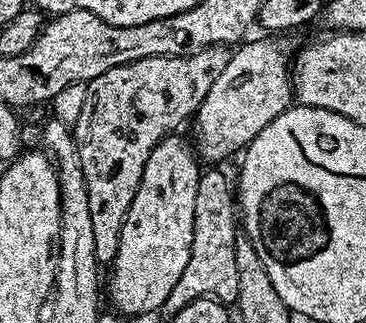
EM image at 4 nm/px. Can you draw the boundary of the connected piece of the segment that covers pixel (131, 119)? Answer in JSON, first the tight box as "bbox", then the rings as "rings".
{"bbox":[73,44,231,265],"rings":[[[214,44],[188,56],[154,56],[113,66],[113,70],[105,70],[105,74],[86,81],[87,93],[79,108],[79,117],[73,123],[73,131],[81,170],[85,174],[85,186],[89,190],[93,239],[100,265],[110,265],[115,259],[117,246],[121,242],[121,226],[137,194],[137,186],[141,182],[145,162],[149,162],[149,154],[168,134],[176,131],[178,124],[186,120],[188,123],[194,117],[201,102],[205,102],[205,94],[209,94],[209,86],[221,78],[221,70],[225,70],[231,54],[230,47]]]}

